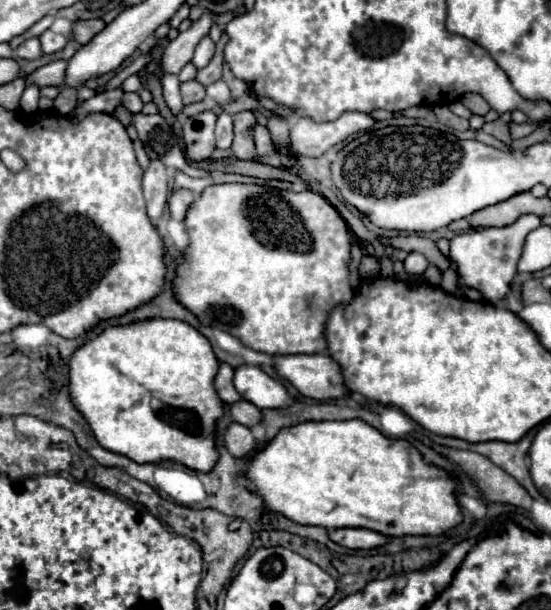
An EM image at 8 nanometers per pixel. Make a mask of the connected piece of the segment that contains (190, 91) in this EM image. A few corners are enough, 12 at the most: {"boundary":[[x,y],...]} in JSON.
{"boundary":[[197,80],[181,84],[183,104],[201,102],[205,88]]}

